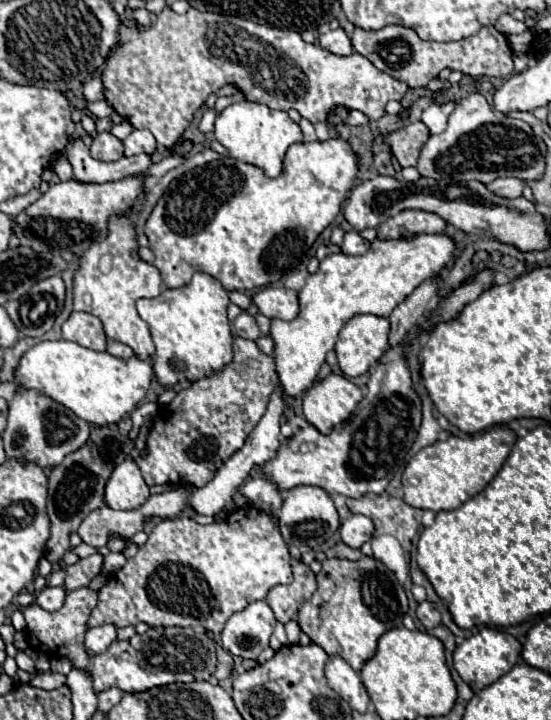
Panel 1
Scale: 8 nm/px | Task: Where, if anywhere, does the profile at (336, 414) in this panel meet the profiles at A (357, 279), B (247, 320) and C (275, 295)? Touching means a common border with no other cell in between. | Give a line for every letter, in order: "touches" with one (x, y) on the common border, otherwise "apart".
A: touches (308, 389)
B: apart
C: apart

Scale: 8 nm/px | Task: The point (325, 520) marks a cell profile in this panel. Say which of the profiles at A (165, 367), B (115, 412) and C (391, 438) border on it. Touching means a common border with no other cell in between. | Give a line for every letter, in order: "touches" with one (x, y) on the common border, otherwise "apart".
A: apart
B: apart
C: touches (310, 485)

